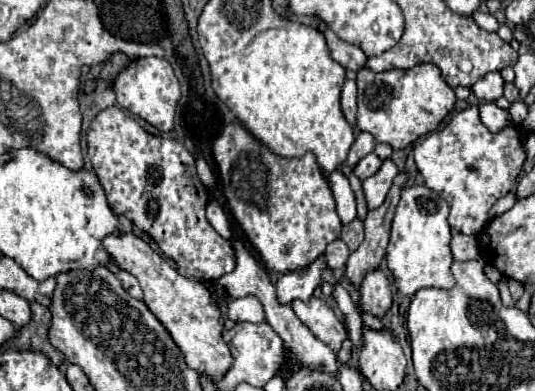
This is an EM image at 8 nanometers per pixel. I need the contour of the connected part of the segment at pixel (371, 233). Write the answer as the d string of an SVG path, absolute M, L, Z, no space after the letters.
M399 173L387 193L385 203L367 213L365 241L359 245L357 251L349 255L349 261L345 265L345 277L351 281L355 289L359 289L363 277L371 273L371 269L377 269L381 259L385 257L385 249L391 233L391 221L395 217L395 209L399 205L399 193L405 187L405 183L407 183L407 175Z

